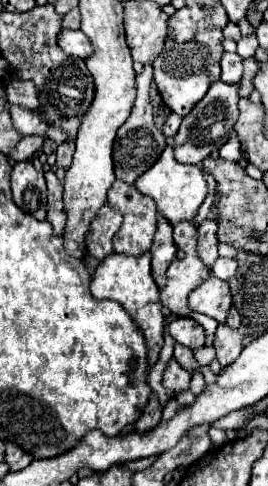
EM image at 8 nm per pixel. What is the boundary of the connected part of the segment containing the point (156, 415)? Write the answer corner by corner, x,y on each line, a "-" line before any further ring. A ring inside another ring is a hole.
151,395
149,399
149,407
145,409
145,413
139,417
139,421
135,423
135,431
137,433
149,433
153,427
157,427
161,421
161,409
157,403
157,397

